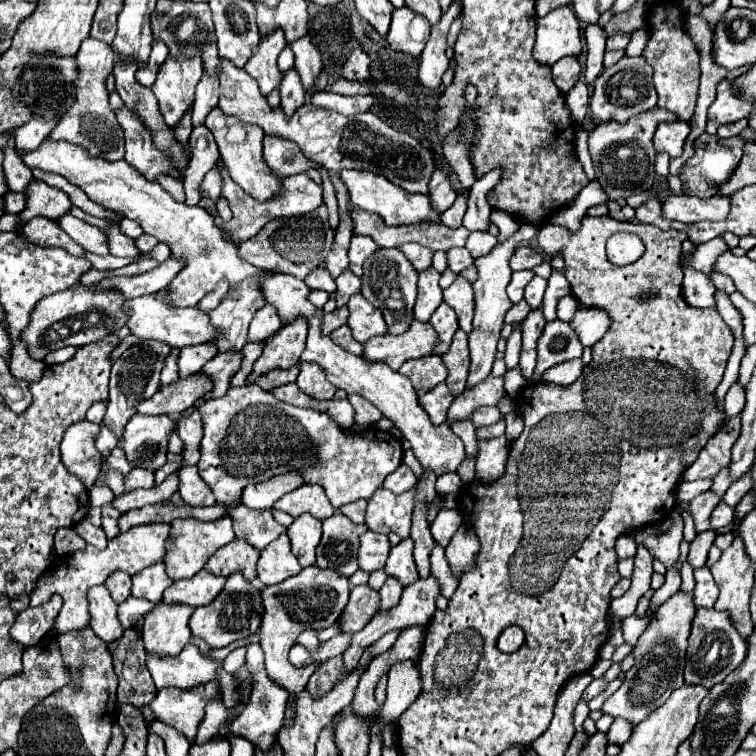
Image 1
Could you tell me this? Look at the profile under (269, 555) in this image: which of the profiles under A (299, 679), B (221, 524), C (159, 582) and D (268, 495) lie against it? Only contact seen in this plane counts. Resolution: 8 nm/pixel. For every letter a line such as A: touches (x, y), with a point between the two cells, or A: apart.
A: touches (283, 580)
B: apart
C: apart
D: apart

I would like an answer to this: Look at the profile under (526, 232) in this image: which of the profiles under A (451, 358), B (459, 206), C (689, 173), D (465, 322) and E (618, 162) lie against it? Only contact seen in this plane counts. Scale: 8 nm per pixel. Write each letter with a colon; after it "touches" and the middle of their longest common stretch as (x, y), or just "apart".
A: touches (468, 360)
B: apart
C: apart
D: touches (474, 307)
E: apart

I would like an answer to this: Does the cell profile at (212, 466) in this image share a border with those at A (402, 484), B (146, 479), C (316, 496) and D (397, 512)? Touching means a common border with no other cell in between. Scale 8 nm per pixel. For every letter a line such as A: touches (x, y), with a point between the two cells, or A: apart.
A: touches (389, 473)
B: apart
C: touches (324, 491)
D: touches (374, 492)

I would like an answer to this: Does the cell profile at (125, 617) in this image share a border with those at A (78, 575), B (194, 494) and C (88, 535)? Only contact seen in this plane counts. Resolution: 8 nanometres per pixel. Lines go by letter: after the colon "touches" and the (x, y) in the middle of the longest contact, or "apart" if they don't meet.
A: apart
B: apart
C: apart

